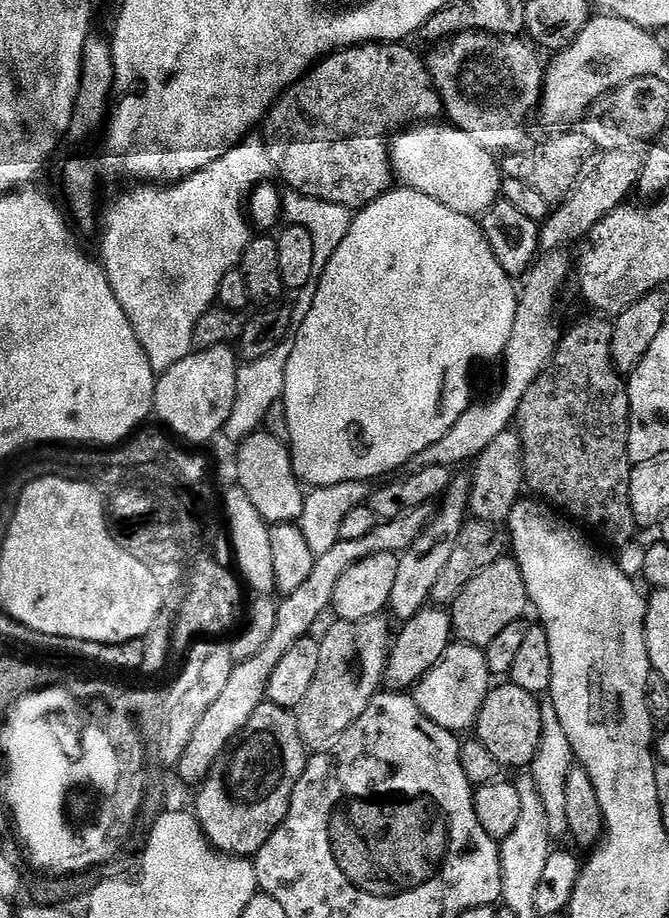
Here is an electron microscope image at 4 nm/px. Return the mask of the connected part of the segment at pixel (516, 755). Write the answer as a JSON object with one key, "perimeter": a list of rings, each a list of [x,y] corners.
{"perimeter":[[[511,682],[497,683],[482,702],[474,725],[474,736],[482,742],[482,746],[486,746],[486,750],[490,750],[501,769],[527,769],[531,765],[538,752],[538,742],[542,738],[540,705],[537,693],[522,690],[522,686]]]}

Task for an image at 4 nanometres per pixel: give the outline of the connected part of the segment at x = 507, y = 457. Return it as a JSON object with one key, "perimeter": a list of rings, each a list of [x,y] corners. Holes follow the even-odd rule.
{"perimeter":[[[509,430],[498,434],[486,450],[476,457],[471,465],[470,479],[472,489],[468,499],[471,515],[477,520],[485,520],[491,524],[503,525],[510,518],[514,506],[522,498],[520,491],[525,491],[524,447],[520,441],[519,431]],[[473,467],[473,468],[472,468]]]}

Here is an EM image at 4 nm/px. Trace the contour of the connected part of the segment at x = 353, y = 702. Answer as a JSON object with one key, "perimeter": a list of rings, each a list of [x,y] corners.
{"perimeter":[[[383,615],[365,620],[336,620],[319,637],[318,671],[306,698],[302,698],[295,713],[300,737],[305,749],[323,750],[333,744],[362,714],[366,706],[381,691],[384,667],[388,664],[388,649],[394,639]]]}

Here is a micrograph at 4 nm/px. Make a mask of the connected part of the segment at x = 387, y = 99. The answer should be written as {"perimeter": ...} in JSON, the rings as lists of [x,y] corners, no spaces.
{"perimeter":[[[373,42],[341,48],[313,63],[307,73],[273,103],[262,121],[262,139],[275,175],[280,175],[291,191],[359,210],[393,187],[389,137],[409,126],[435,121],[444,111],[425,61],[408,46],[404,42]]]}

